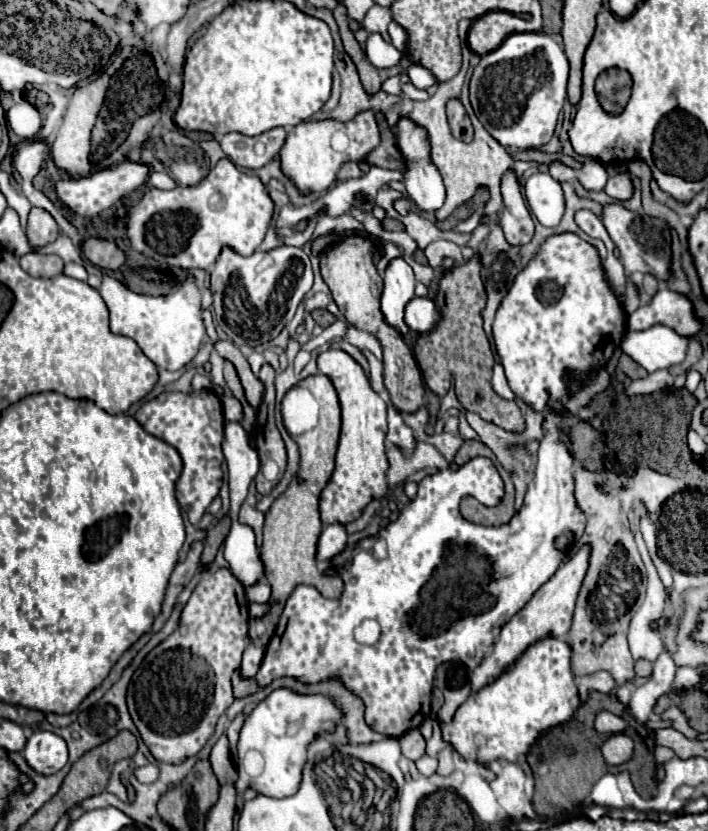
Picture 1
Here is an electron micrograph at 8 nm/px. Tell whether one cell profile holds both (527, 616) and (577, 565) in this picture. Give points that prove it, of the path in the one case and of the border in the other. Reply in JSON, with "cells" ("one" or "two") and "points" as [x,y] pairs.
{"cells":"one","points":[[561,576]]}

